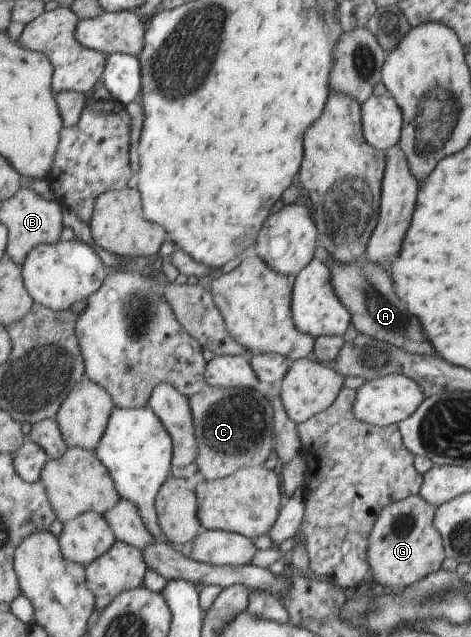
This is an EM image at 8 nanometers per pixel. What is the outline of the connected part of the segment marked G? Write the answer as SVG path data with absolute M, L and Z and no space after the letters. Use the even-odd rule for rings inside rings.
M418 494L382 508L370 532L366 550L370 565L368 578L379 588L398 592L440 569L444 548L441 546L441 534L434 527L435 514L437 508Z

